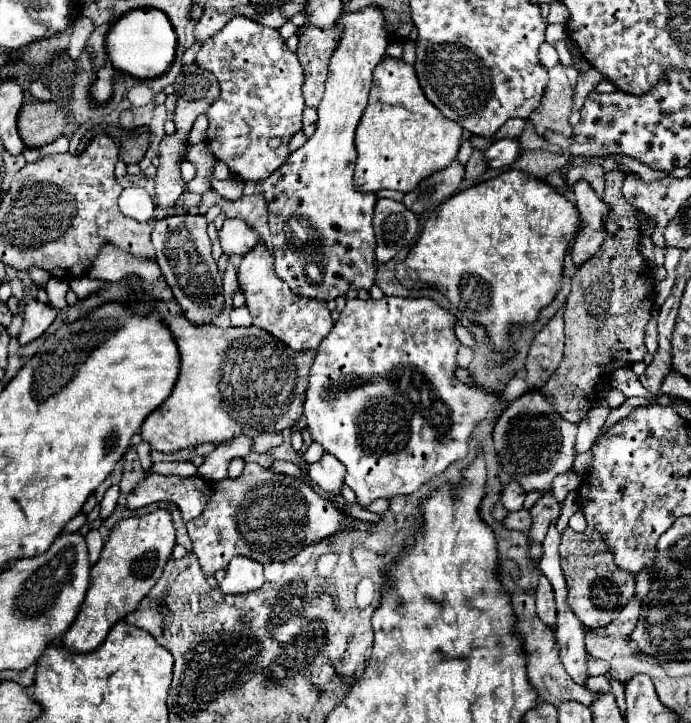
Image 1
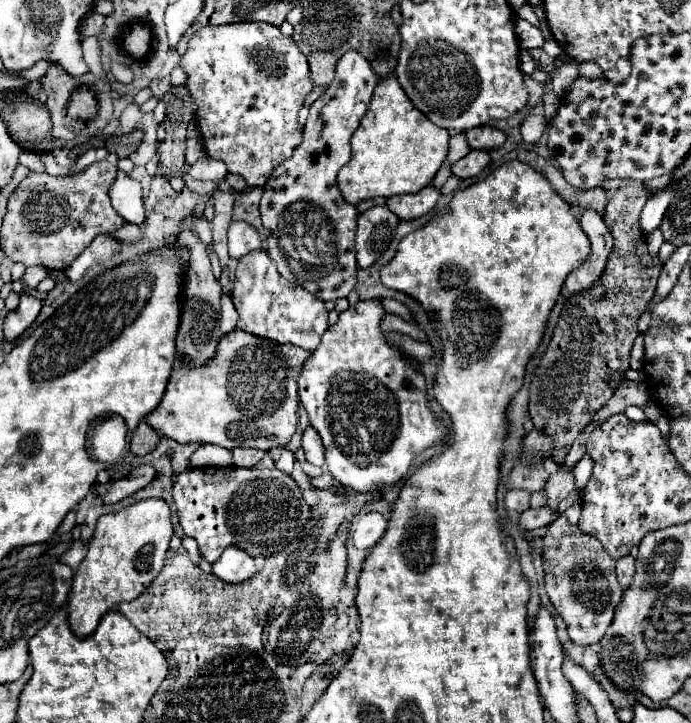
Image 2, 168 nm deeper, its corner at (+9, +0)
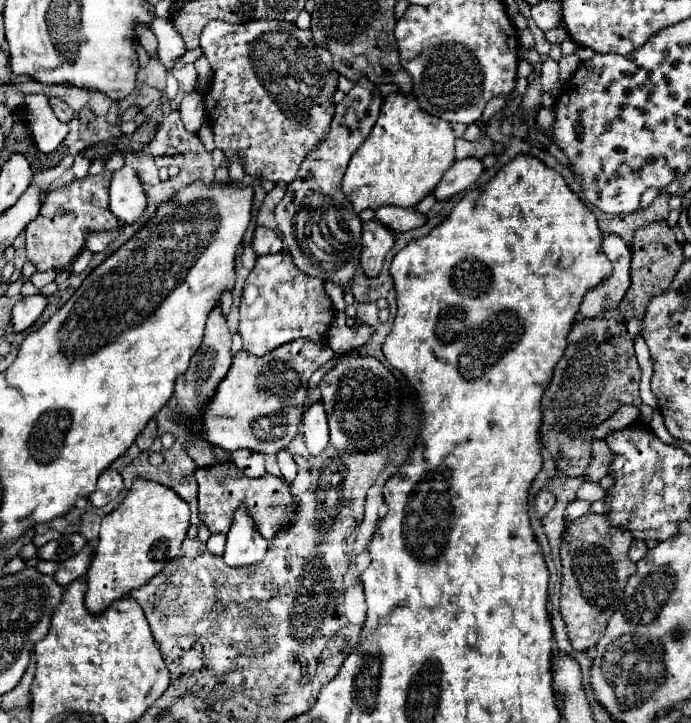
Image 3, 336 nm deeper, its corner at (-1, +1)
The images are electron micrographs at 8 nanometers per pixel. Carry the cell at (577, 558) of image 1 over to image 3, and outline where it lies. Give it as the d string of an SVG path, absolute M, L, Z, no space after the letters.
M589 513L567 523L561 545L561 617L575 651L587 651L593 647L603 637L609 615L621 607L627 577L635 573L635 563L627 555L631 541L631 533L609 525L607 515Z

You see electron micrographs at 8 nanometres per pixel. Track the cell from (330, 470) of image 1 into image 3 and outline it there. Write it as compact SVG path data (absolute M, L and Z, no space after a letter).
M313 401L301 421L301 431L305 437L305 445L311 455L319 455L327 443L329 443L329 427L327 427L327 415L321 401Z

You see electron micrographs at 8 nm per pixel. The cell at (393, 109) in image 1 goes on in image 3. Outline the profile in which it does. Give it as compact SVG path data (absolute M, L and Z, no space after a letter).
M391 93L383 101L369 139L351 157L341 191L351 201L357 215L365 209L379 209L383 205L397 205L405 209L415 207L435 189L453 161L455 133L451 125L427 115L413 97Z

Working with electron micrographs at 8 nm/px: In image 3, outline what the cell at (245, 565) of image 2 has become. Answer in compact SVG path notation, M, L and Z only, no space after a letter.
M239 505L233 523L227 531L227 545L223 559L231 567L243 567L259 563L267 553L267 541L259 535L247 505Z

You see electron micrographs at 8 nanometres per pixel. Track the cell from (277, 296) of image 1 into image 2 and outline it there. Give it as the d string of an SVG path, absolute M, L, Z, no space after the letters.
M263 250L249 252L239 260L231 300L239 312L237 328L279 344L295 344L313 352L319 346L323 332L329 328L323 302L299 284L283 280Z

